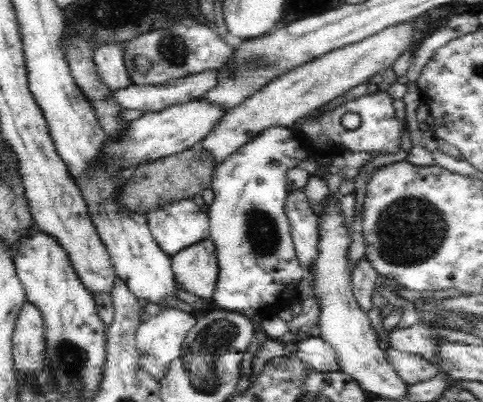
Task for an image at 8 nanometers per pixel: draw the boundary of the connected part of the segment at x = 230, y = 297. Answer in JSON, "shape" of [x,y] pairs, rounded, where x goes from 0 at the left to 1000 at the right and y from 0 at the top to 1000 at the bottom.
{"shape":[[[557,313],[516,343],[507,361],[468,391],[443,423],[437,455],[443,498],[433,510],[429,535],[435,600],[445,609],[453,657],[451,699],[439,736],[453,769],[511,789],[532,781],[553,789],[598,764],[631,672],[615,647],[600,557],[588,522],[596,485],[594,433],[598,420],[615,415],[638,393],[638,378],[602,318]]]}

